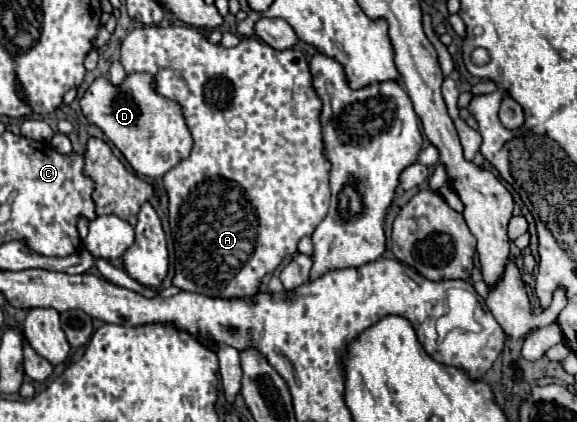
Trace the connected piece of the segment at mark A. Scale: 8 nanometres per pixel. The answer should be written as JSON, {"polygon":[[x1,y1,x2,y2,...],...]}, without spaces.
{"polygon":[[149,26,149,28,137,28,133,30,123,42,121,42,121,64,127,74,135,72,149,72,153,74,153,88,157,94,177,100,177,104,183,110,185,122,193,136,193,150,187,160,177,164,173,170,169,170,163,176,163,184,169,196,169,224,171,224,171,236,175,242,175,278,173,284,181,290,215,296,215,298,241,298,241,296,253,296,259,292,259,282,267,272,273,272,283,258,289,258,297,254,297,242,299,238,313,234,317,224,325,218,329,210,329,162,323,156,323,140,321,140,321,100,317,98,313,86,311,86,311,72,305,56,299,50,273,50,265,42,257,38,243,38,239,46,235,48,223,48,221,44,213,44,205,36,207,32,201,32,199,28,191,26]]}

